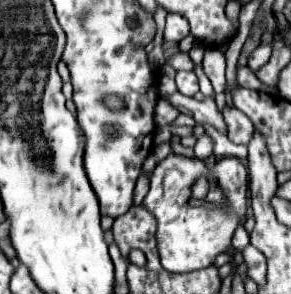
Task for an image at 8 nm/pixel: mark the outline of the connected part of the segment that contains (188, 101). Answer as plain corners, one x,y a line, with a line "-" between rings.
173,94
171,98
171,104
175,108
179,108
179,112
191,116
195,122
203,122
203,124
211,124
215,130
219,130
221,134
227,134
227,126
225,126
225,120
223,120
223,114
221,110
217,108
215,100
213,98
207,98
205,102
199,102
195,98
189,98
189,96
183,96
183,94

